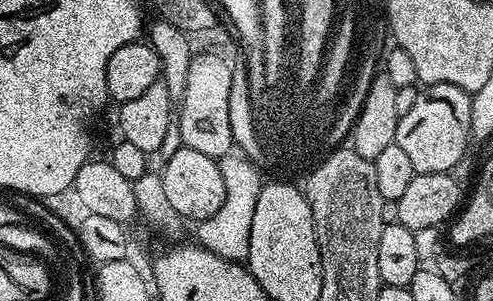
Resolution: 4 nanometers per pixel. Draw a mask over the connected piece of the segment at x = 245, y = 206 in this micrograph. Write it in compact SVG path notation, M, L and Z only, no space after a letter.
M225 155L217 161L221 168L221 180L225 180L225 200L221 208L213 212L213 216L198 223L197 242L227 262L242 263L249 252L249 228L253 228L253 208L257 208L257 196L263 191L265 178L249 158L242 160Z

